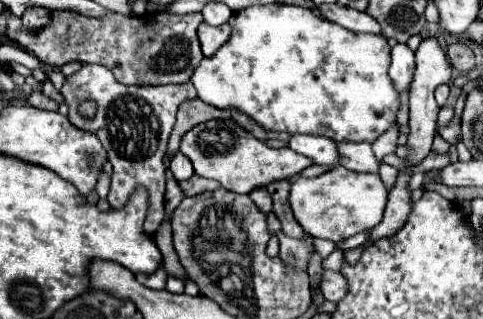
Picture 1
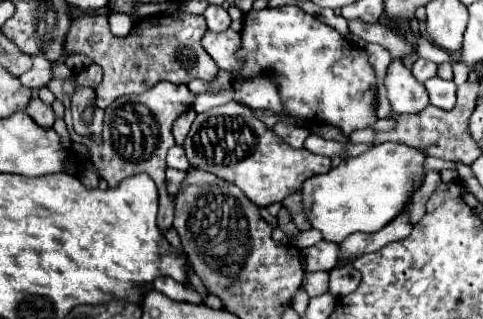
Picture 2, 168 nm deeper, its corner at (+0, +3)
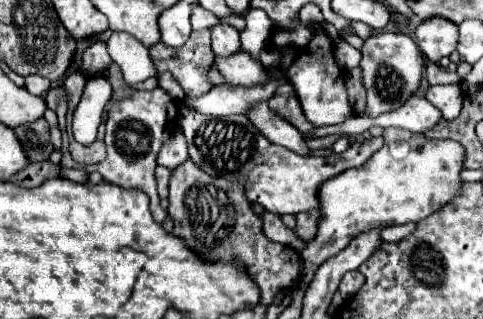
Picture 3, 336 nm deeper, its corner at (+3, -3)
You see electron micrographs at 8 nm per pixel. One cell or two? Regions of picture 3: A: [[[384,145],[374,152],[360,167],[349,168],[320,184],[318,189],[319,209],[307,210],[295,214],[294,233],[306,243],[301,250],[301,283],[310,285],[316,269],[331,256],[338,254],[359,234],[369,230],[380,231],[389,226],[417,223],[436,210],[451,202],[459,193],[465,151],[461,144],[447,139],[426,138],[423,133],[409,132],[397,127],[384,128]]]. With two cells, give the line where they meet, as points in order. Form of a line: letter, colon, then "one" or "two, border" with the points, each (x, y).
A: two, border (319, 209), (316, 231), (307, 243)

